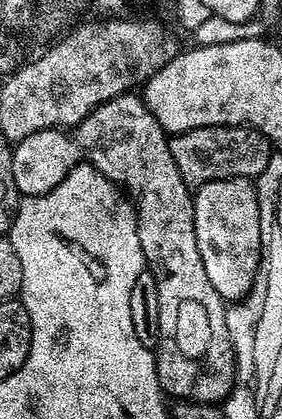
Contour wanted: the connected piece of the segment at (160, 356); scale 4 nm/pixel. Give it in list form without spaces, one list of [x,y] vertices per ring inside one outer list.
[[[135,92],[124,93],[100,105],[84,120],[84,153],[87,164],[95,167],[113,185],[126,191],[134,202],[138,223],[138,243],[142,243],[147,272],[154,275],[158,287],[158,315],[160,332],[154,346],[156,370],[160,387],[172,399],[220,403],[232,392],[236,378],[236,357],[232,354],[230,335],[226,327],[226,303],[206,279],[202,255],[198,255],[196,228],[194,227],[194,193],[178,175],[174,155],[168,146],[170,137],[144,106],[143,96]]]

